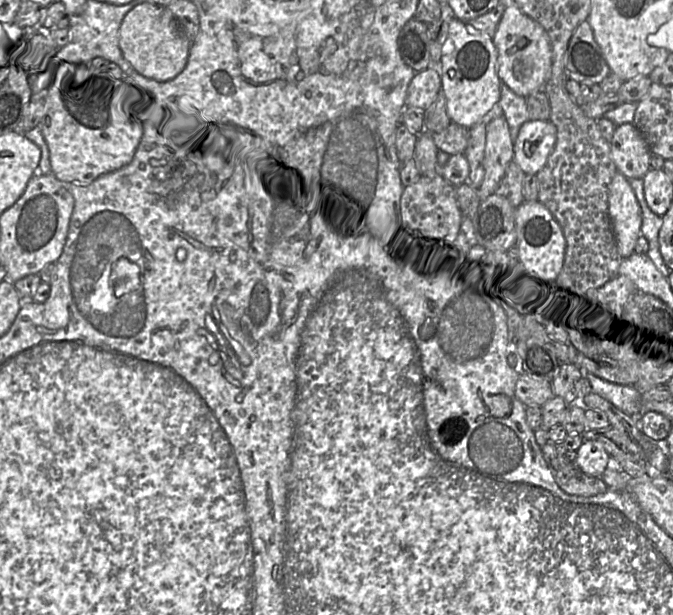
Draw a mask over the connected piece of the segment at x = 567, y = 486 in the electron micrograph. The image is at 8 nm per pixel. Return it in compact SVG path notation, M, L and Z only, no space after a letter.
M581 470L554 471L558 486L569 495L594 496L607 491L608 486L601 477L592 477Z

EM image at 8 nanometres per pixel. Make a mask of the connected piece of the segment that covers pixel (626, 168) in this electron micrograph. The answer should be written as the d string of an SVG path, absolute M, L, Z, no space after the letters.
M633 124L618 125L609 146L617 172L627 179L643 179L651 169L652 152L643 135Z

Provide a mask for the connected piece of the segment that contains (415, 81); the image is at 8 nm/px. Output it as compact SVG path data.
M433 68L417 72L411 80L406 96L406 107L426 110L441 90L441 78Z

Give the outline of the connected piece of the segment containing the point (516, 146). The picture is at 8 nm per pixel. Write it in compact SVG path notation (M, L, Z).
M551 121L525 122L513 142L513 161L526 175L536 175L547 163L556 137L557 130Z

